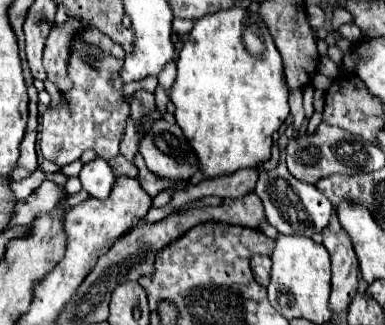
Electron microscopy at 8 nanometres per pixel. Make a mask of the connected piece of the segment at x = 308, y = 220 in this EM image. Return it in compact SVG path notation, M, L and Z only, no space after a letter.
M279 164L275 170L269 170L269 172L259 170L255 194L263 202L269 224L273 224L281 234L311 236L315 232L321 232L323 226L327 226L327 222L331 220L331 214L335 212L325 194L321 194L313 184L293 178L285 164Z

